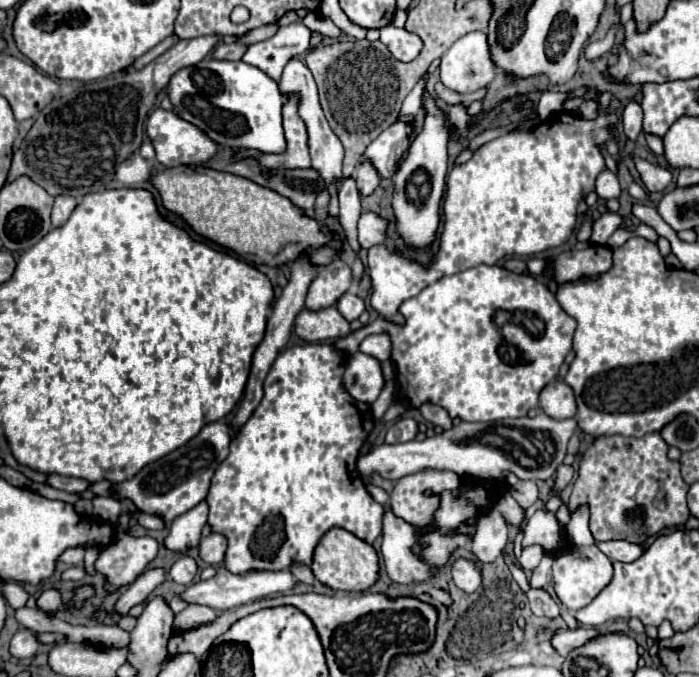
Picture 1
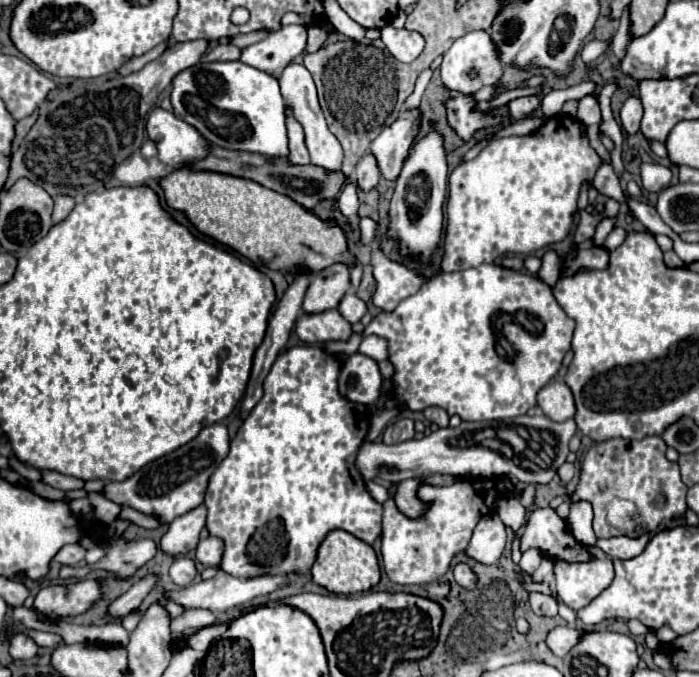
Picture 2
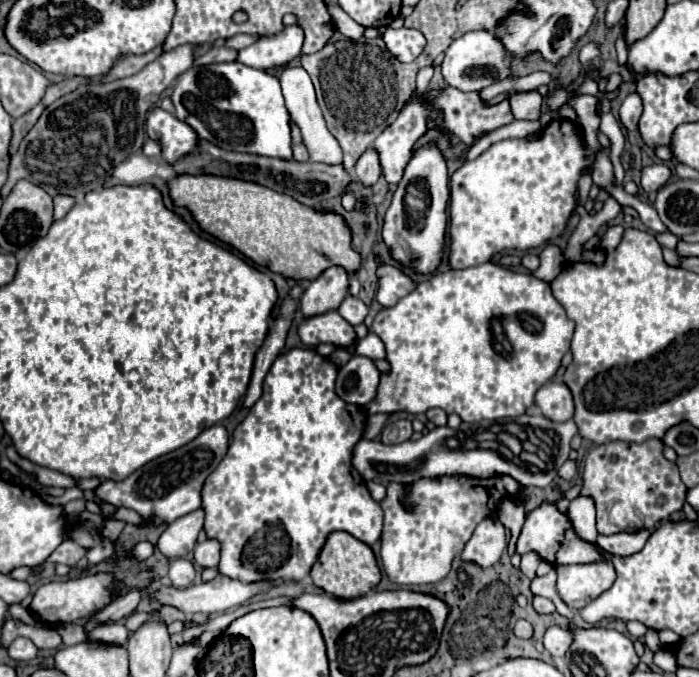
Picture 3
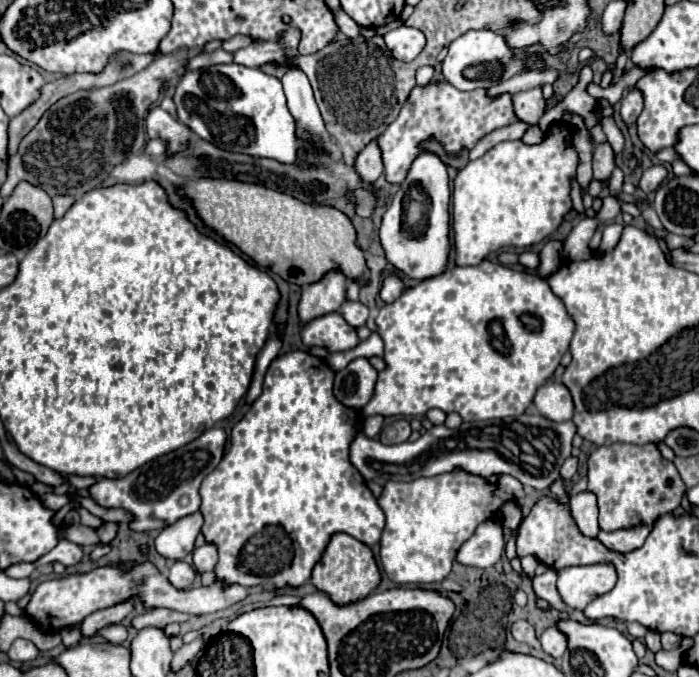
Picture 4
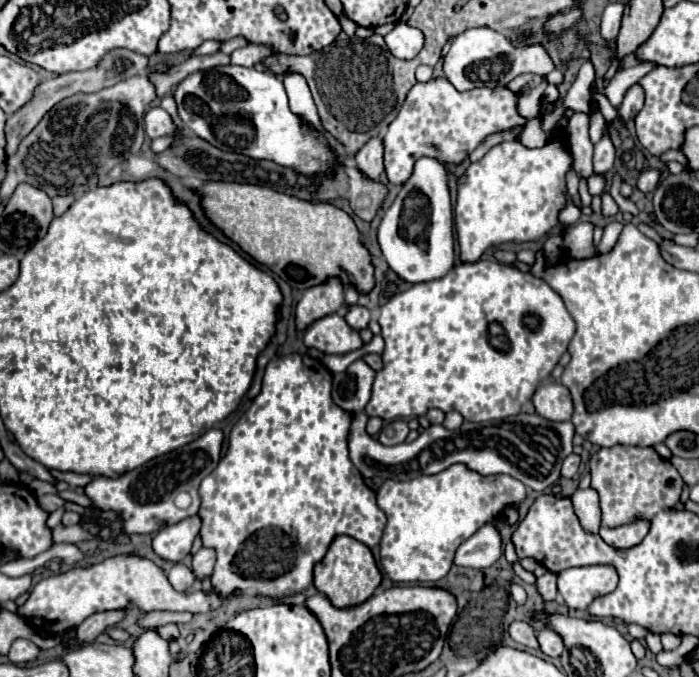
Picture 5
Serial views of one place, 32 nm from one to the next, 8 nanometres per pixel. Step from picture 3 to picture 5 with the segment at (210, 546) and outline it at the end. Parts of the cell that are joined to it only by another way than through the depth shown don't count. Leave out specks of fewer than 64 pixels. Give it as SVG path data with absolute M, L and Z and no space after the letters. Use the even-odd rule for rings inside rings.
M200 548L198 554L194 554L194 558L192 558L194 576L198 580L204 580L206 576L210 576L212 568L214 568L214 562L216 562L216 554L210 548Z

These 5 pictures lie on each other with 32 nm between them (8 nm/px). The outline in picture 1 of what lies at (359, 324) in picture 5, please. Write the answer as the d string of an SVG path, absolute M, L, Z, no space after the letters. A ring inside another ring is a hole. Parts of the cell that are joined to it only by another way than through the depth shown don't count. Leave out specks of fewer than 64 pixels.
M346 292L346 294L338 300L338 306L336 306L336 308L340 310L340 314L342 314L348 322L358 320L360 314L366 310L364 302L362 302L356 294L352 294L352 292Z

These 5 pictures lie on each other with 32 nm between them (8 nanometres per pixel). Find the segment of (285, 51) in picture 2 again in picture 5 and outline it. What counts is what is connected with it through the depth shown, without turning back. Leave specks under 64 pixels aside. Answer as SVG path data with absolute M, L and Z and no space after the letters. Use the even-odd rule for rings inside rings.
M248 44L242 48L235 50L231 55L231 64L244 67L253 67L254 64L260 64L264 60L264 56L274 54L272 48L260 48L256 44Z

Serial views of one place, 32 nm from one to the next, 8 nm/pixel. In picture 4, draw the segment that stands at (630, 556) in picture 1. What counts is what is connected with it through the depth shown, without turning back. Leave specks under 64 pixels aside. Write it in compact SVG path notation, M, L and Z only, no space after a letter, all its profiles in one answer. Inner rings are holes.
M638 524L638 526L632 526L632 528L620 528L620 530L614 530L614 532L600 530L598 540L606 548L612 548L616 552L630 552L630 550L640 548L640 544L644 544L648 532L650 532L650 528L646 524Z

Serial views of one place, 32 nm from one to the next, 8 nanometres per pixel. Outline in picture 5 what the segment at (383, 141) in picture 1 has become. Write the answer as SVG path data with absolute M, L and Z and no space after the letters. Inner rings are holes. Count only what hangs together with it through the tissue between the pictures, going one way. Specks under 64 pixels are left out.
M432 78L428 82L416 82L384 136L384 166L388 180L392 184L404 184L412 176L416 160L422 156L436 158L440 164L460 166L490 134L510 132L514 128L524 128L526 124L528 120L522 118L518 112L518 94L512 92L508 86L474 88L472 92L458 92L448 78Z

